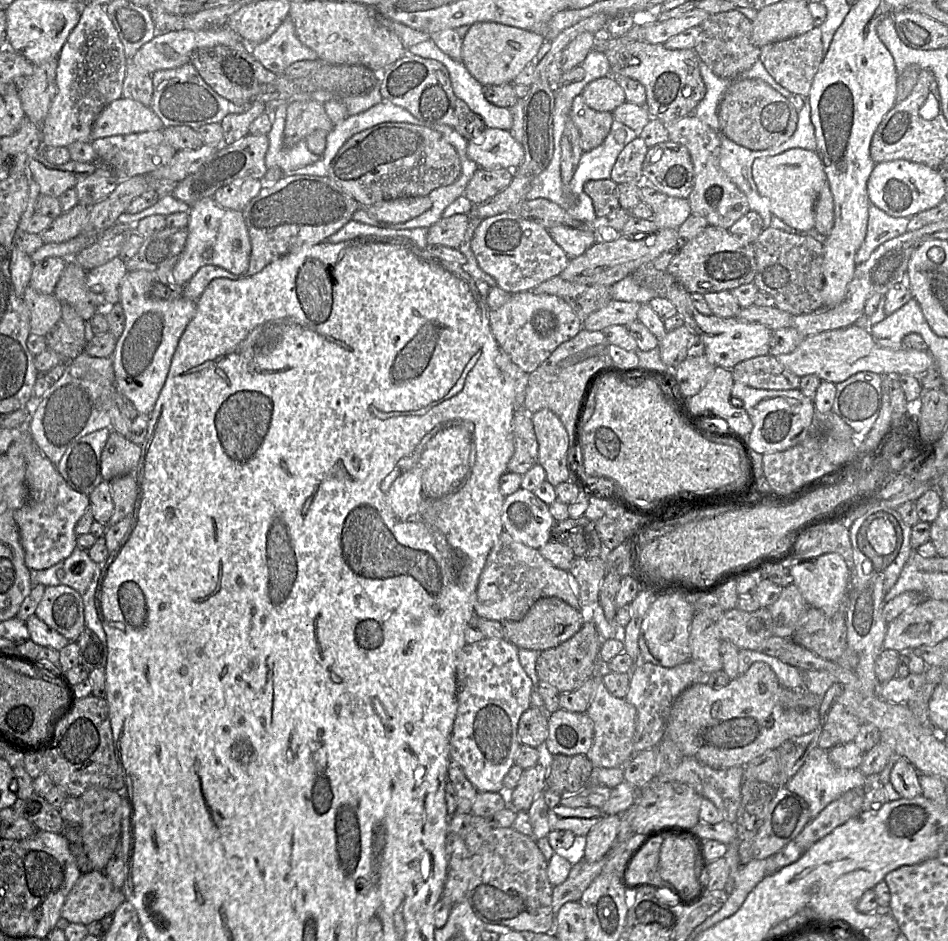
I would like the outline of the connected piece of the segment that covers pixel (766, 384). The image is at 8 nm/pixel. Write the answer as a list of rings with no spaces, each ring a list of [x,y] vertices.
[[[771,354],[744,360],[732,368],[734,382],[756,389],[799,389],[800,377],[785,369]]]

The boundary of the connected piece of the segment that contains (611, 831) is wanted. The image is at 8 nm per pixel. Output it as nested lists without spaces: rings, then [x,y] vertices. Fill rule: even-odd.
[[[605,815],[585,836],[584,859],[595,862],[602,859],[616,840],[620,815]]]

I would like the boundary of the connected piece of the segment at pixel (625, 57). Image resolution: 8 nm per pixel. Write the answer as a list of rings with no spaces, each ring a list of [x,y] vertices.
[[[633,41],[604,52],[611,74],[630,77],[644,86],[650,116],[663,123],[671,123],[692,114],[706,94],[699,69],[700,58],[694,49],[669,50],[663,44]]]

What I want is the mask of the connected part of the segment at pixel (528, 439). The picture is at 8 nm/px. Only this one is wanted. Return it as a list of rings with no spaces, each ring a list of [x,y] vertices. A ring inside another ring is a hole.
[[[525,407],[518,408],[513,418],[514,454],[507,471],[524,475],[538,463],[538,442],[532,421],[533,413]]]

